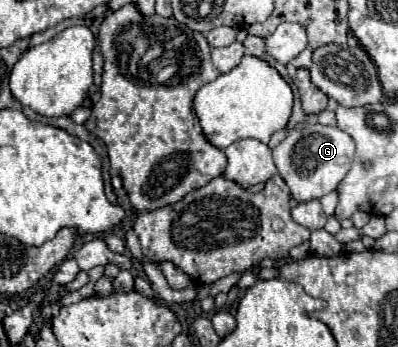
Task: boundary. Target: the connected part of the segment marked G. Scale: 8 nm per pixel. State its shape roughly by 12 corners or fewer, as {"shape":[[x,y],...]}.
{"shape":[[321,123],[273,149],[297,201],[321,199],[349,173],[353,139]]}

